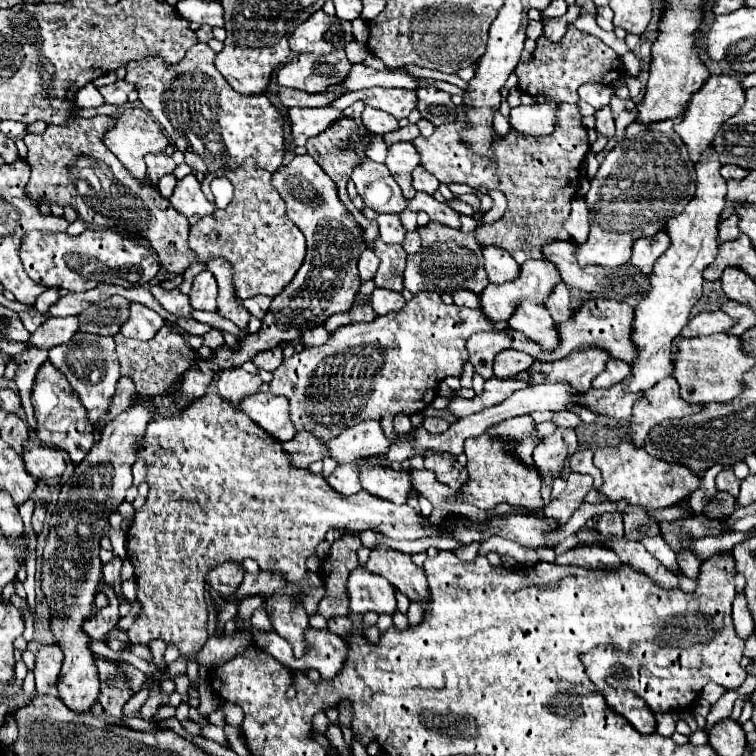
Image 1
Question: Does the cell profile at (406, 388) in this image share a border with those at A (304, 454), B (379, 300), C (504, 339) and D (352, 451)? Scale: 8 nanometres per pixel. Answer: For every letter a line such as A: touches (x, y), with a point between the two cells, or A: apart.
A: touches (314, 435)
B: touches (393, 311)
C: touches (469, 337)
D: touches (361, 421)

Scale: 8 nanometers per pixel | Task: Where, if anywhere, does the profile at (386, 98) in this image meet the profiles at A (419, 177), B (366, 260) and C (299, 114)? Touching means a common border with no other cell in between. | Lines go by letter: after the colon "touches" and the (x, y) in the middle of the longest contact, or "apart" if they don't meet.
A: apart
B: apart
C: touches (335, 108)

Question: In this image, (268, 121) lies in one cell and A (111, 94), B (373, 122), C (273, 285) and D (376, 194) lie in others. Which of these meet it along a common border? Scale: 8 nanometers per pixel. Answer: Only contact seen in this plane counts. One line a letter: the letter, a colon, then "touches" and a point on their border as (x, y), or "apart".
A: touches (131, 83)
B: apart
C: touches (253, 162)
D: apart

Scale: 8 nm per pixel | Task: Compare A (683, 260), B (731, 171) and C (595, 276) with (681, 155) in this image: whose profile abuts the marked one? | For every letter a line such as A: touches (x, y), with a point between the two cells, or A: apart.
A: touches (690, 198)
B: apart
C: touches (595, 264)

